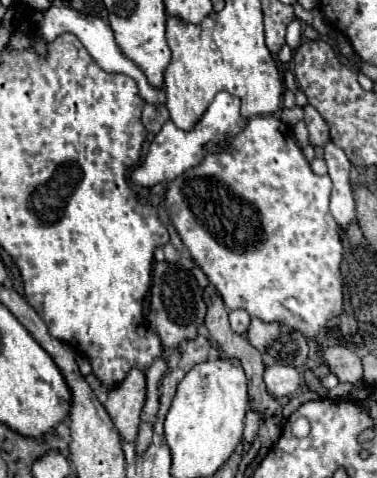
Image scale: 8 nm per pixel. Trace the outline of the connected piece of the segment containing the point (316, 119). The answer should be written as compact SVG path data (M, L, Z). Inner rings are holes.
M312 106L304 108L304 122L308 126L310 144L314 148L316 146L326 146L326 142L330 142L330 130L328 130L324 118L316 112L316 108L312 108Z

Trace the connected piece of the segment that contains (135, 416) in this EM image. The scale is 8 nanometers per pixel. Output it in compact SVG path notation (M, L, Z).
M132 368L122 382L118 382L106 400L106 412L110 414L114 426L118 428L120 436L128 442L136 440L138 424L140 424L140 410L146 398L146 378L144 372Z

